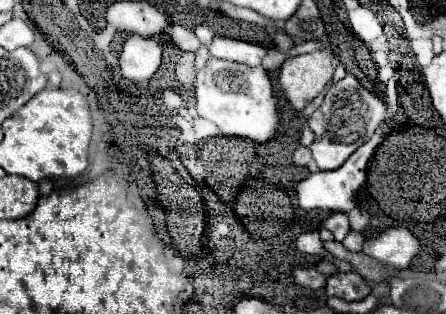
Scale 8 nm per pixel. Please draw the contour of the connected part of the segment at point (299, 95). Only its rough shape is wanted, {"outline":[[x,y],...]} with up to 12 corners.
{"outline":[[311,52],[287,58],[277,80],[301,112],[331,76],[331,56]]}

